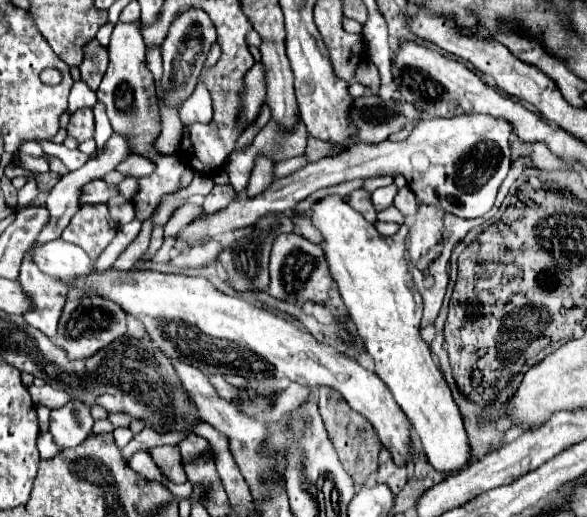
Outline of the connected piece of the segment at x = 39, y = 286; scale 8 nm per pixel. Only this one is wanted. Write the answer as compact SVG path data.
M26 262L26 266L22 266L18 282L32 300L32 310L24 314L26 322L52 338L56 334L58 320L66 304L66 284L42 274L38 266L34 266L34 262Z

